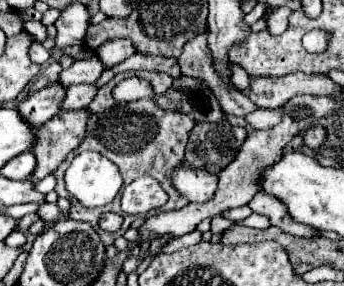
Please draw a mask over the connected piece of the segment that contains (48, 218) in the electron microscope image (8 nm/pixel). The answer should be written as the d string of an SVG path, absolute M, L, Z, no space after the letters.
M40 204L40 206L38 206L38 216L40 216L44 222L54 222L54 220L58 220L60 210L58 210L56 204Z

